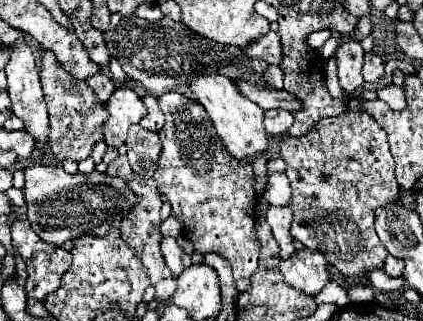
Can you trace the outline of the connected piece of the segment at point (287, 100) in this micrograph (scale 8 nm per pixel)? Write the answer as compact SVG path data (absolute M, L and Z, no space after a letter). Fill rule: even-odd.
M235 82L237 88L241 90L243 96L247 96L249 100L253 100L255 104L259 104L263 110L269 108L283 108L289 110L291 114L299 112L301 100L285 90L271 90L271 88L261 88L261 86L249 86L245 82Z

